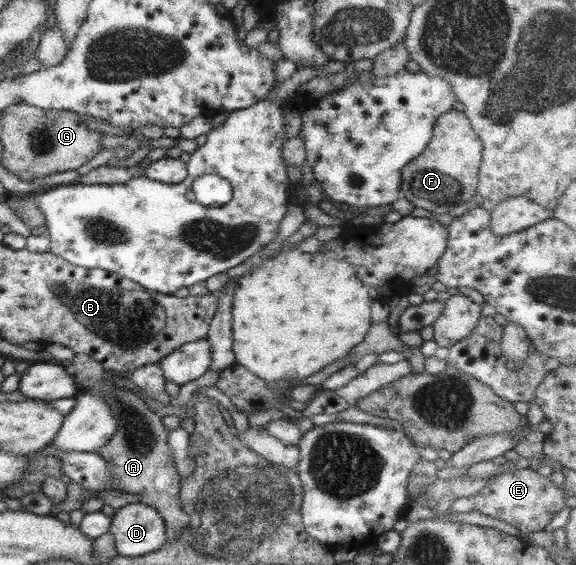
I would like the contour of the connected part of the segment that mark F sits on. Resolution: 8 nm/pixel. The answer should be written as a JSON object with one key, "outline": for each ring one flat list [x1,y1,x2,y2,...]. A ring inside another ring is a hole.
{"outline":[[451,109,439,114,435,118,432,138,427,147,413,161,408,161,401,170,400,191,402,196,410,201,414,207,420,206,427,210,433,210,435,213,448,213,449,208,464,201,471,201,476,193,482,151,481,138,471,127,470,121,463,112]]}

